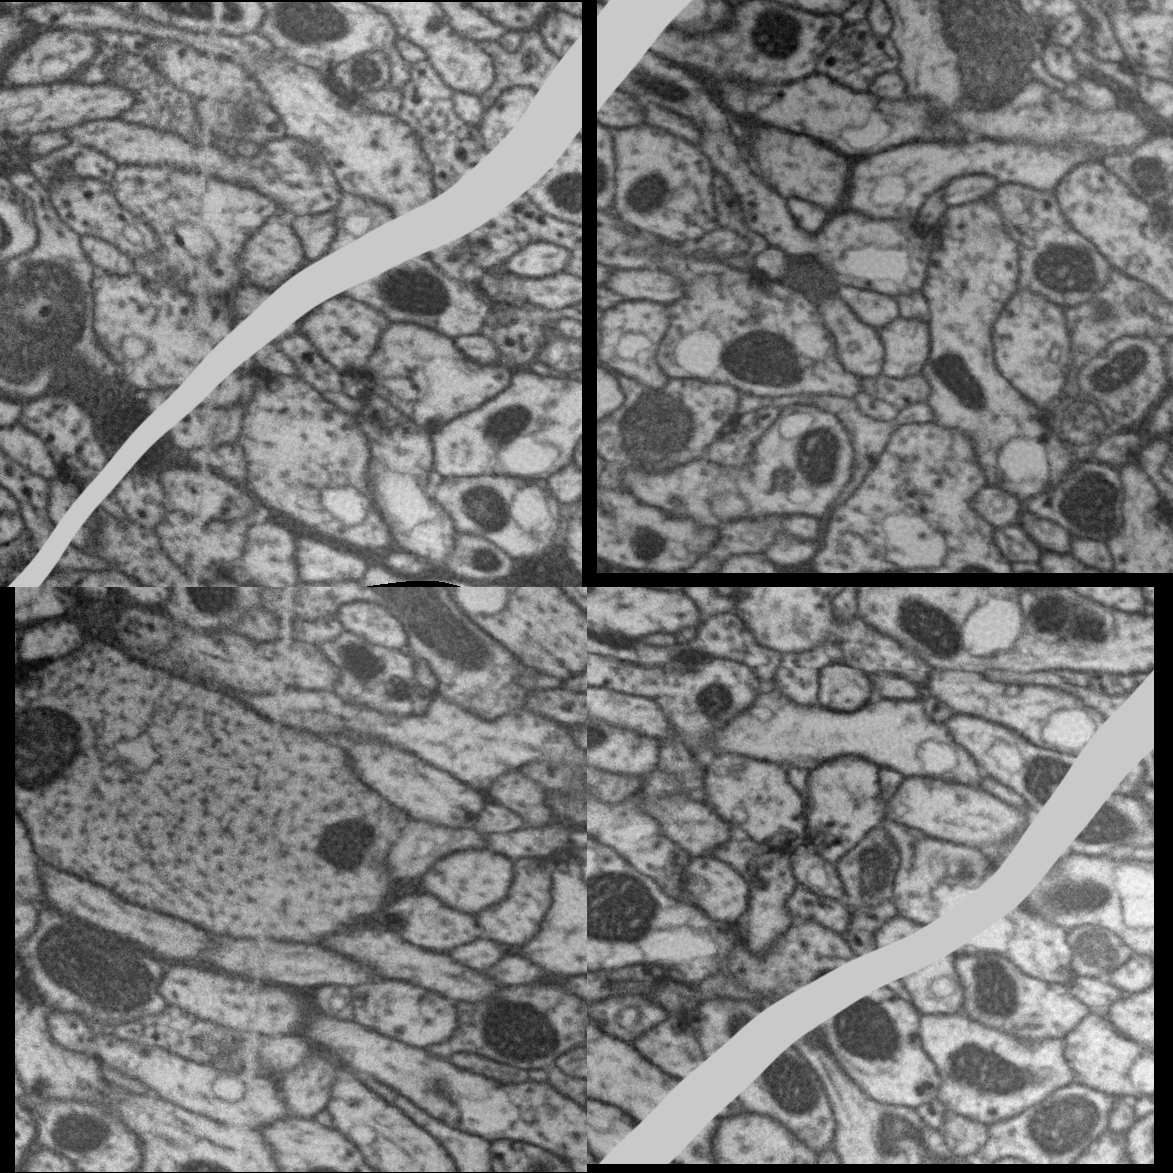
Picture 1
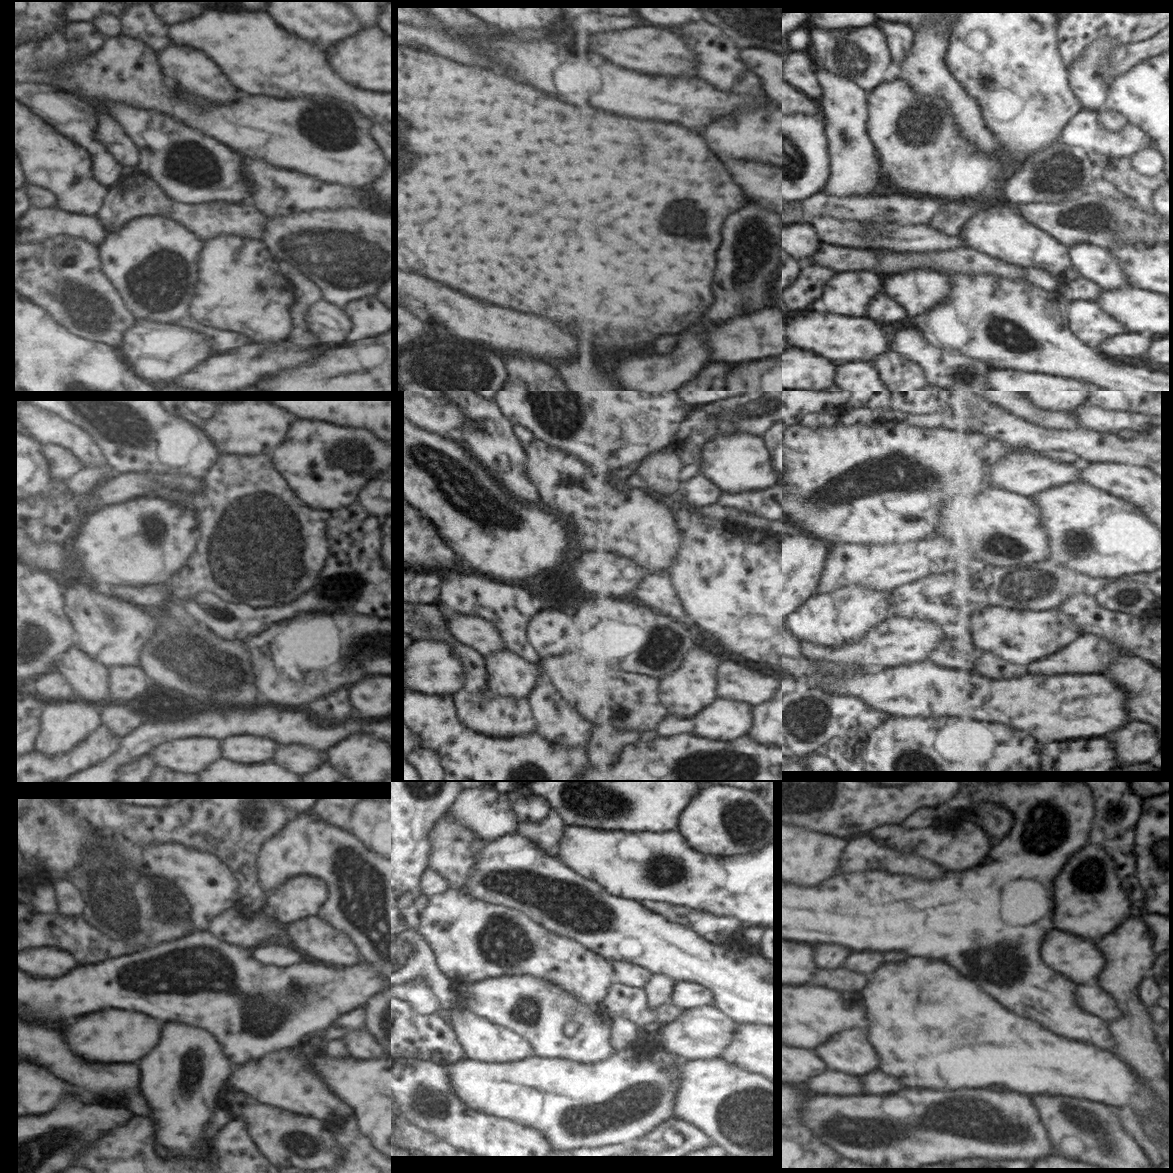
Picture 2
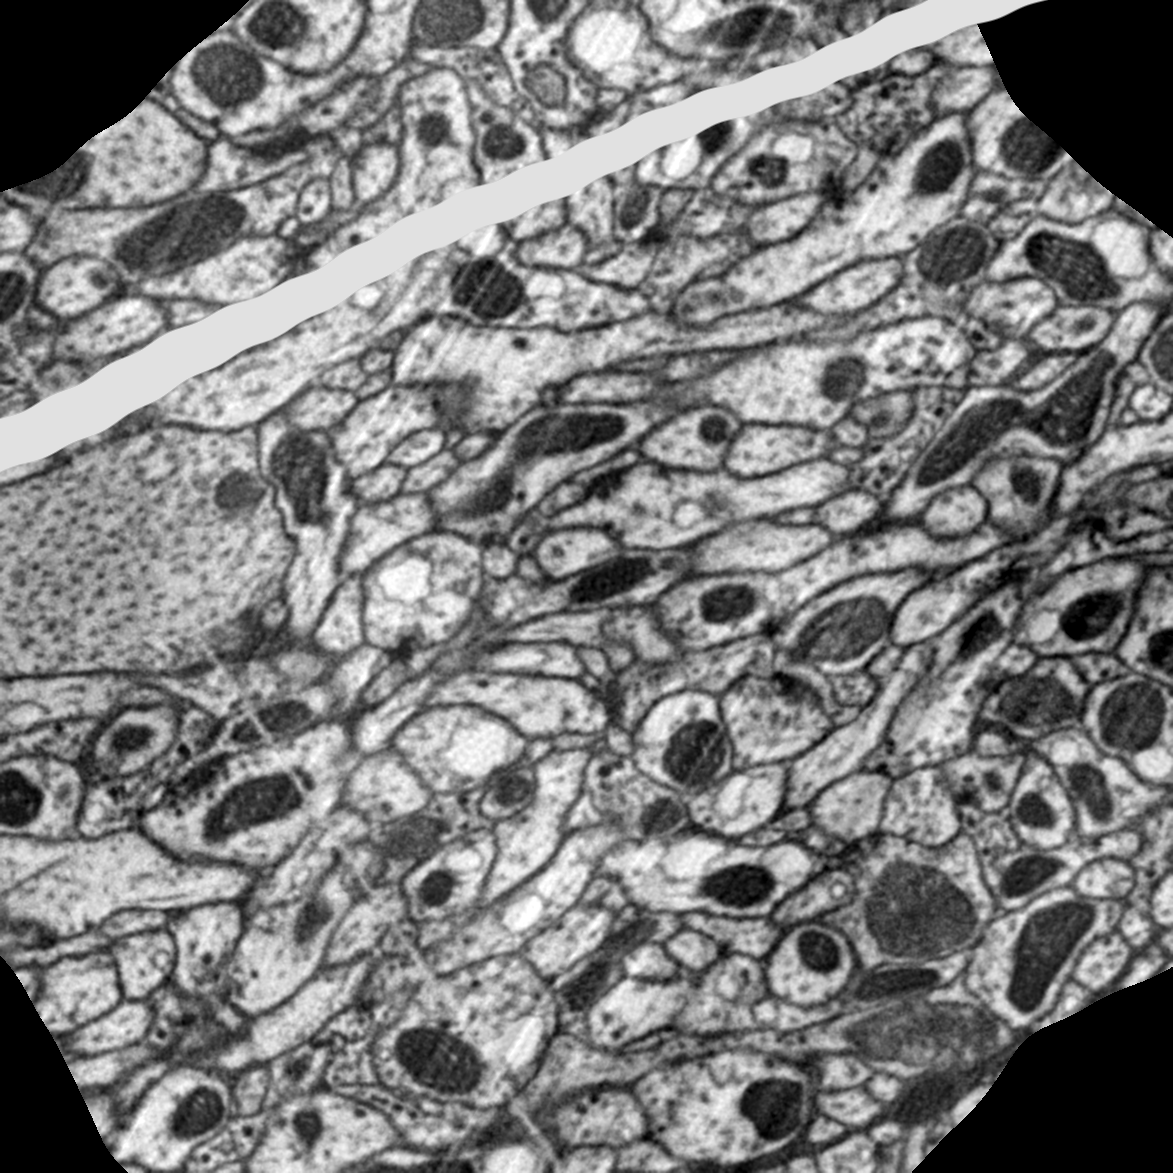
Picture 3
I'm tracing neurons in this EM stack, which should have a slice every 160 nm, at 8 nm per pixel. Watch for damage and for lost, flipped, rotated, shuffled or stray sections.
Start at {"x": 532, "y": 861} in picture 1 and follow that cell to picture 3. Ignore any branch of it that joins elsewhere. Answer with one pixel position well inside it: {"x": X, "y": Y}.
{"x": 421, "y": 447}

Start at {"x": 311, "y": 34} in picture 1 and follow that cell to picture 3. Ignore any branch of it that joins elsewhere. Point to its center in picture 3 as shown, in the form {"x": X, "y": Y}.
{"x": 458, "y": 749}

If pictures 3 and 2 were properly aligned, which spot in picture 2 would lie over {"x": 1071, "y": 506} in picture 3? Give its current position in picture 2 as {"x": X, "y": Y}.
{"x": 225, "y": 1085}

